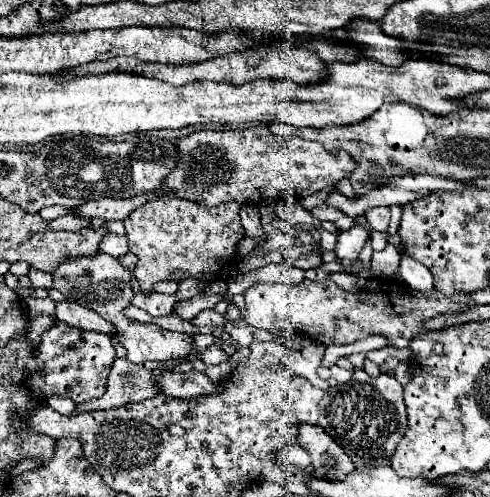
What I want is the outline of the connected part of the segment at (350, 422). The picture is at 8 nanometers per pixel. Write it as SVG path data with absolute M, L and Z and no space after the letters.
M354 369L354 377L348 383L334 383L322 397L318 425L340 443L356 467L388 467L396 443L404 439L408 427L402 389L388 373L370 377L364 369Z

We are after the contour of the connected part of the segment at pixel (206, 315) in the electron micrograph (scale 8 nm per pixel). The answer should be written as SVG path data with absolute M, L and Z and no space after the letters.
M202 311L192 319L192 325L214 325L214 327L222 327L226 321L226 313L218 313L218 311Z

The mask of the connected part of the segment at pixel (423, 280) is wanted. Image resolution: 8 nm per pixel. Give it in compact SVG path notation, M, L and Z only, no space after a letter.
M404 255L400 261L398 279L402 283L406 283L408 287L412 287L414 291L420 291L420 293L432 293L434 291L434 281L432 281L428 267L424 267L420 261L412 259L410 255Z

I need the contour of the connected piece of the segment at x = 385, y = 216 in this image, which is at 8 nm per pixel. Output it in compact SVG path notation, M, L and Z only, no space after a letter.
M374 207L366 213L366 219L374 231L386 231L388 221L390 221L390 209L388 207Z

